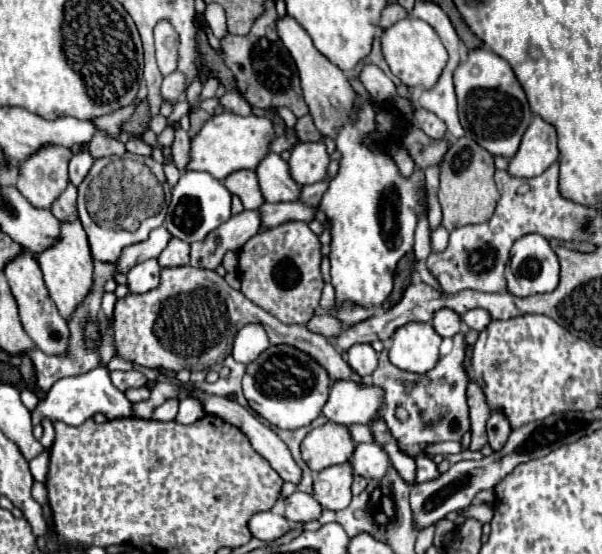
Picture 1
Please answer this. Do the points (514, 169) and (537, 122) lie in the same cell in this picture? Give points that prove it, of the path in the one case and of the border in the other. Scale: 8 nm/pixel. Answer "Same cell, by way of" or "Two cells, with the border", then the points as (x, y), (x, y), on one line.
Same cell, by way of (524, 146)

